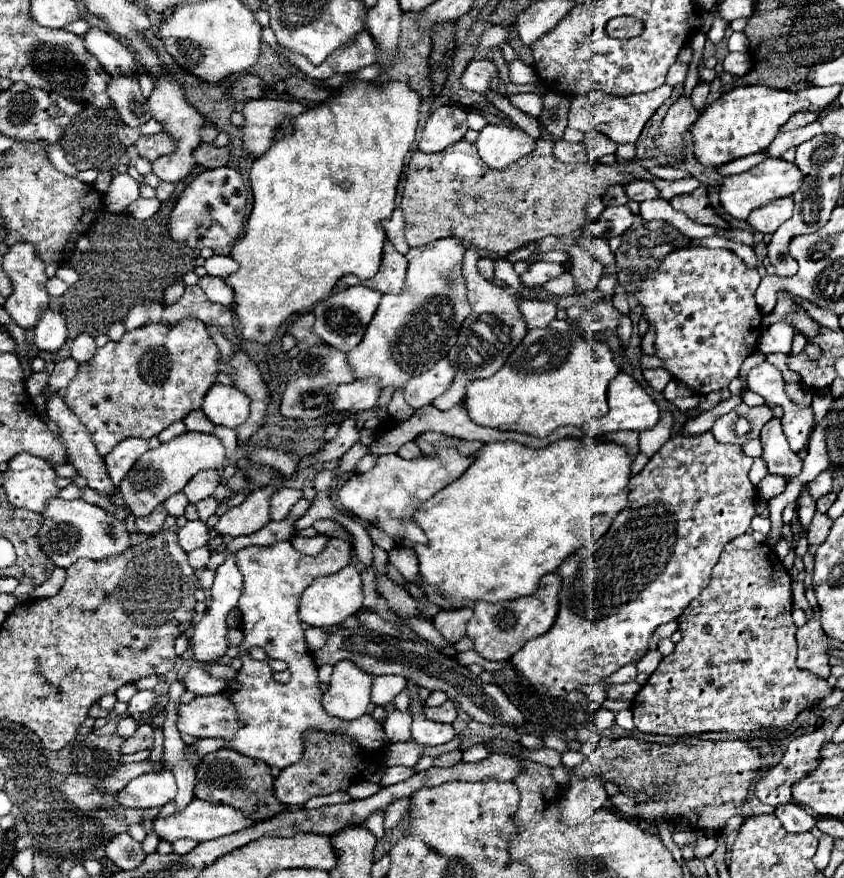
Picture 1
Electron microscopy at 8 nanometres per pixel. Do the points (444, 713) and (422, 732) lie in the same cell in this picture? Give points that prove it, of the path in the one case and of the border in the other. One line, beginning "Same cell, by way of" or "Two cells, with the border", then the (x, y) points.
Two cells, with the border (424, 706), (424, 714), (425, 717), (427, 717), (427, 719), (430, 719), (432, 722), (438, 721), (441, 723), (452, 724)

